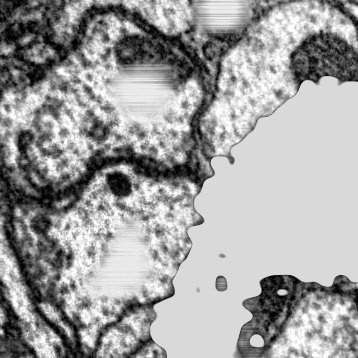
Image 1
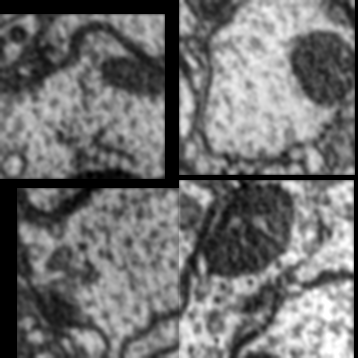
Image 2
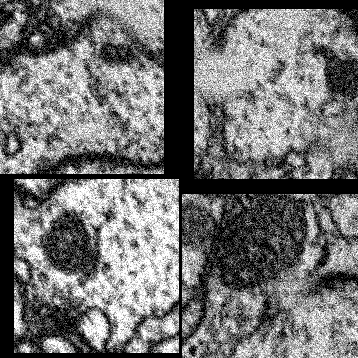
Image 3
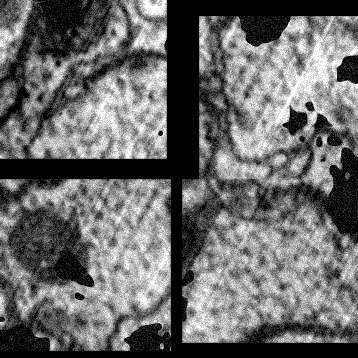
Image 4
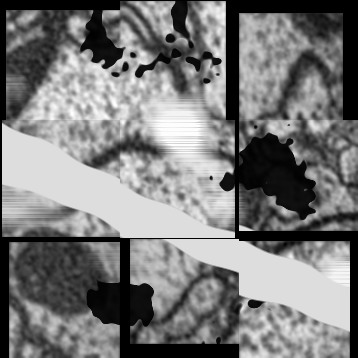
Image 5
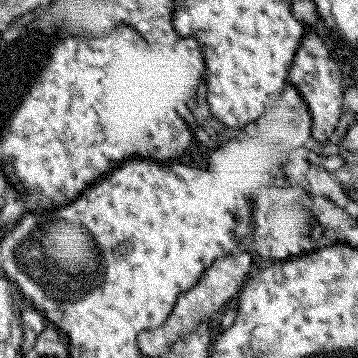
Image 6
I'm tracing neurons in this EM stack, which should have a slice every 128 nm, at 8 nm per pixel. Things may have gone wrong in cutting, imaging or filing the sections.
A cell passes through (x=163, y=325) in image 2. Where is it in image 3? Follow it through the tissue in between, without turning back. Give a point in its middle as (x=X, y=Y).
(x=152, y=330)

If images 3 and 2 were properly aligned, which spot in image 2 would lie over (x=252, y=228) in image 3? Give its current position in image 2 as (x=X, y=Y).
(x=245, y=213)

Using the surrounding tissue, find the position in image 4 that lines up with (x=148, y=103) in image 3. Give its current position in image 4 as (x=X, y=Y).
(x=345, y=271)

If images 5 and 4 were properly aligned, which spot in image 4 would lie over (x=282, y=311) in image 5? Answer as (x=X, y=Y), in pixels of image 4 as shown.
(x=107, y=92)

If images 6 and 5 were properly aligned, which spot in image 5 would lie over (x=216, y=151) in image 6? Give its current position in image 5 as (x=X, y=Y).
(x=219, y=135)

